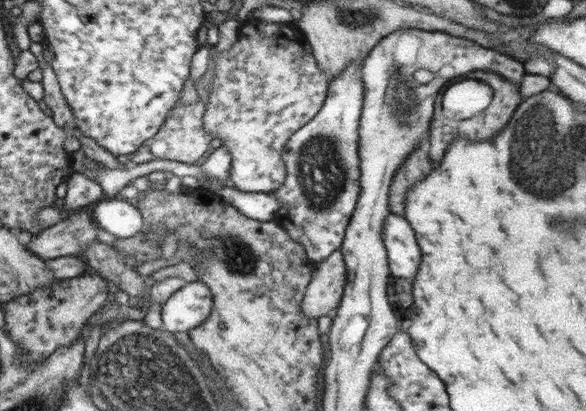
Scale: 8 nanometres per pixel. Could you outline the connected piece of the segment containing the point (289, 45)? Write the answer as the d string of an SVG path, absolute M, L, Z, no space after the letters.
M258 19L245 20L240 24L238 31L238 40L232 49L227 53L217 53L217 55L211 55L213 45L208 44L210 50L209 62L214 62L214 78L212 79L212 86L208 93L208 101L205 104L204 111L204 130L208 131L209 135L212 135L212 139L221 139L222 147L228 151L228 154L232 157L231 165L231 181L235 184L235 187L239 191L245 191L247 193L259 193L270 192L272 193L278 187L283 185L286 178L286 165L282 158L282 150L284 145L289 141L289 138L298 130L301 129L306 123L309 123L310 119L316 116L316 113L321 109L323 102L325 101L328 90L328 79L326 73L318 66L317 60L314 58L312 47L306 40L306 37L302 33L302 30L295 24L290 22L285 23L268 23L267 21Z

